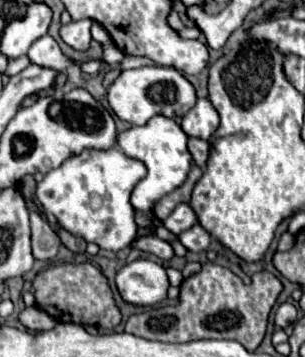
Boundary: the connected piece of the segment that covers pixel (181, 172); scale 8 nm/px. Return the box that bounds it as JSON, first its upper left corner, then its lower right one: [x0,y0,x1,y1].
[117,115,191,211]

